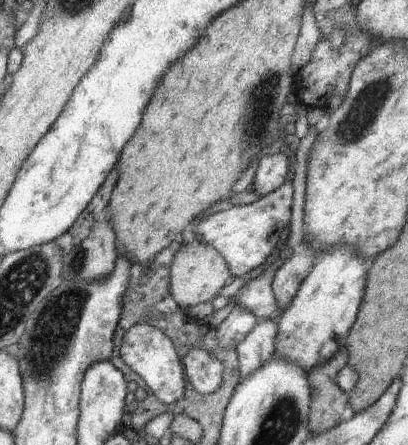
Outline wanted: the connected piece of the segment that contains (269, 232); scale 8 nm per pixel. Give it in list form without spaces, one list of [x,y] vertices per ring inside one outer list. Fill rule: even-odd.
[[[292,182],[283,183],[277,190],[246,205],[218,209],[205,218],[195,233],[197,238],[208,242],[225,259],[233,276],[245,276],[261,264],[269,262],[269,255],[281,238],[285,226],[290,226],[291,204],[293,204]]]

